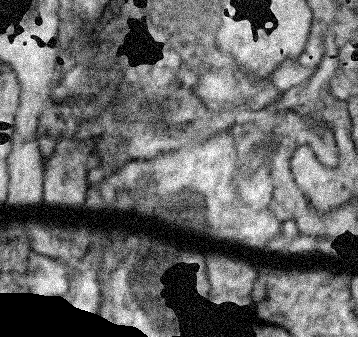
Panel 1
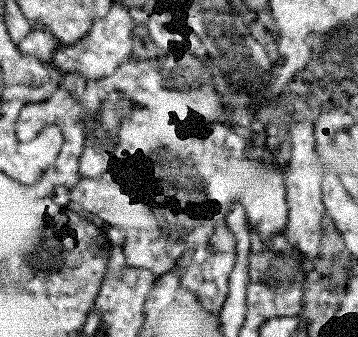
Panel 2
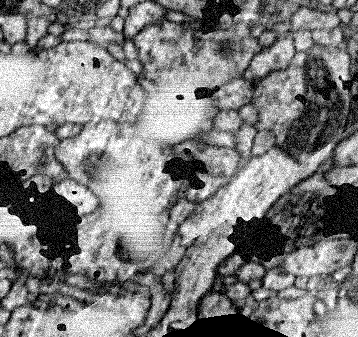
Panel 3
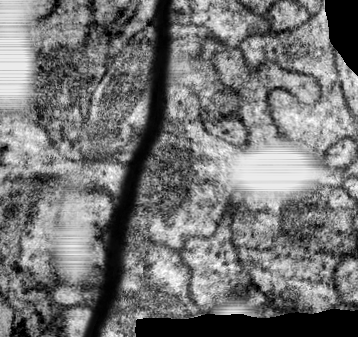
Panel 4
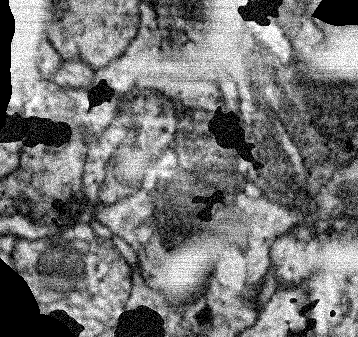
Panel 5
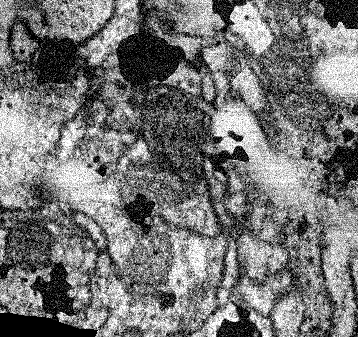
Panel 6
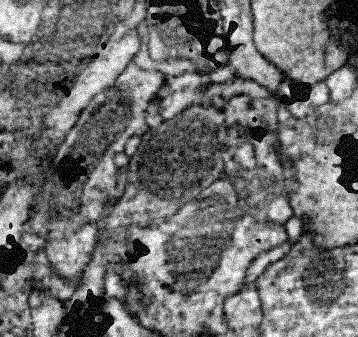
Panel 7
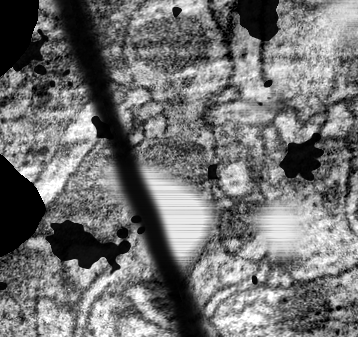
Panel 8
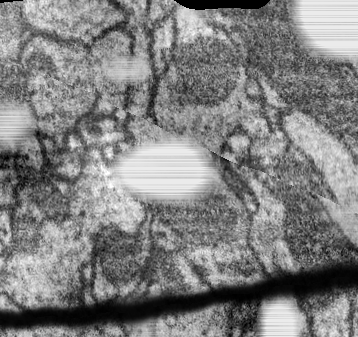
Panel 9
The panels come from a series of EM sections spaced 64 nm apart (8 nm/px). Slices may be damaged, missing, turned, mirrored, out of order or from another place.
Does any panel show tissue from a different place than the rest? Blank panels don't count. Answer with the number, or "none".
3

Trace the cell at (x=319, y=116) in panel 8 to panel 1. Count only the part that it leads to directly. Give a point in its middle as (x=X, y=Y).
(x=290, y=73)

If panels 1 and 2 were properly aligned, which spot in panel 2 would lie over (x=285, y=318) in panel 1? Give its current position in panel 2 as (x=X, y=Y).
(x=69, y=332)

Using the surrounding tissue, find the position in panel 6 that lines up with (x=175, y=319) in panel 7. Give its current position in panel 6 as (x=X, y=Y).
(x=154, y=331)

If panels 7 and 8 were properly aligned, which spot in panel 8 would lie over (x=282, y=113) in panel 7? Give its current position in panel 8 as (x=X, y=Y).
(x=273, y=139)

